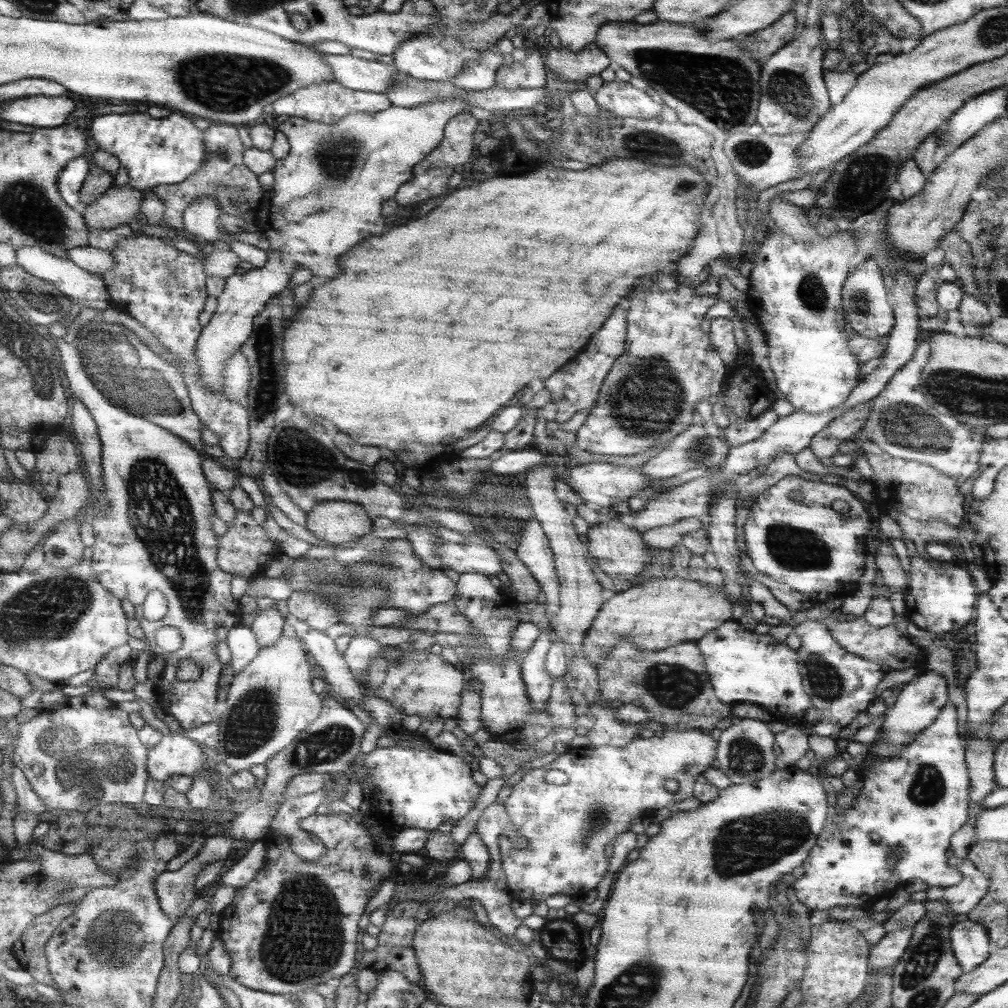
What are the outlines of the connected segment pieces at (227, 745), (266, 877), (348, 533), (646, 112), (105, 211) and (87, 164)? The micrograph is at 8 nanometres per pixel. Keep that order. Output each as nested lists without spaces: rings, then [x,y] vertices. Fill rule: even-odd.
[[[281,635],[273,646],[261,649],[258,657],[235,675],[227,695],[227,708],[219,720],[218,768],[231,774],[251,770],[255,764],[267,764],[317,720],[324,697],[313,690],[313,662],[301,638]]]
[[[343,813],[333,815],[313,814],[313,816],[309,816],[301,822],[300,828],[317,837],[323,843],[327,852],[319,857],[318,860],[305,861],[301,856],[297,856],[293,852],[291,842],[287,836],[272,837],[267,835],[263,839],[268,849],[267,864],[261,868],[262,870],[250,884],[238,890],[235,900],[221,914],[220,930],[218,933],[221,941],[225,944],[225,949],[232,957],[230,975],[239,982],[239,985],[247,986],[253,990],[269,992],[271,994],[291,994],[293,996],[297,992],[302,992],[318,984],[337,982],[346,974],[349,974],[357,966],[359,953],[361,952],[359,920],[361,920],[361,916],[365,912],[365,904],[371,900],[371,897],[378,892],[384,880],[387,880],[387,877],[393,872],[393,862],[391,862],[390,856],[381,854],[381,850],[377,848],[380,845],[377,839],[371,836],[362,824],[355,822],[350,815]]]
[[[347,500],[325,501],[314,506],[307,514],[306,528],[328,546],[347,544],[357,541],[369,534],[373,526],[373,518],[368,512]]]
[[[616,78],[613,81],[603,81],[593,95],[600,110],[612,116],[648,119],[657,118],[661,114],[661,105],[644,90]]]
[[[131,185],[111,187],[100,200],[82,207],[83,216],[91,230],[111,230],[129,224],[142,213],[145,196],[149,192],[135,190]]]
[[[79,156],[71,161],[59,175],[59,192],[69,206],[81,208],[81,189],[91,170],[91,160]]]

